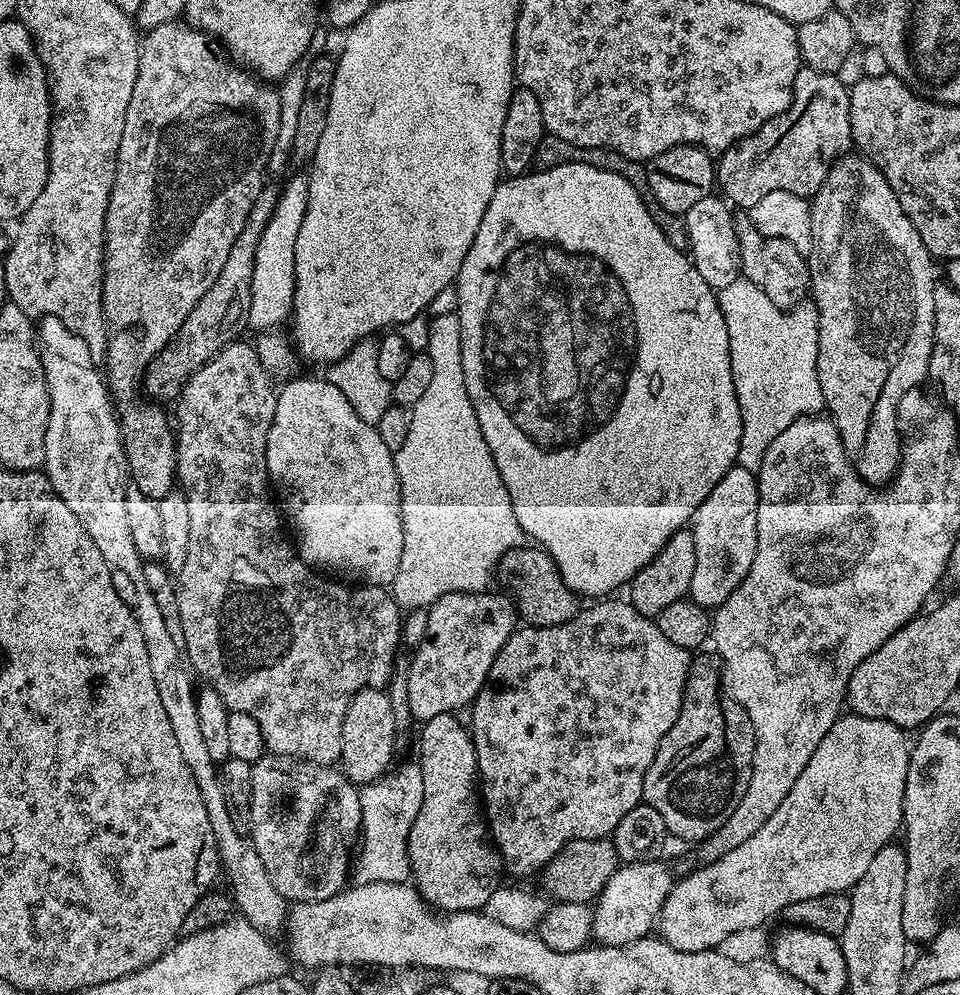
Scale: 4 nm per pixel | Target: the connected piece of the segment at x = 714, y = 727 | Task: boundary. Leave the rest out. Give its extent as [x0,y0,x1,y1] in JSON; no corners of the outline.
[644,655,756,842]

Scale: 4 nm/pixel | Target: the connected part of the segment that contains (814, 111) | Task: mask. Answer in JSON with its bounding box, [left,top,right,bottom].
[715,67,853,210]

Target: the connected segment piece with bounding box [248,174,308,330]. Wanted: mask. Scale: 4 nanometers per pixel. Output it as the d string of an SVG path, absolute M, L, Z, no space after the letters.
M307 175L292 176L288 185L280 188L280 200L274 206L274 214L258 242L254 260L252 289L250 290L249 325L256 330L272 330L289 319L292 310L292 295L296 289L294 274L294 248L298 242L298 230L302 230L302 218L308 205Z

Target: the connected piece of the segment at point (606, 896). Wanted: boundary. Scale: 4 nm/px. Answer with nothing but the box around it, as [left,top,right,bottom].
[592,860,673,948]

